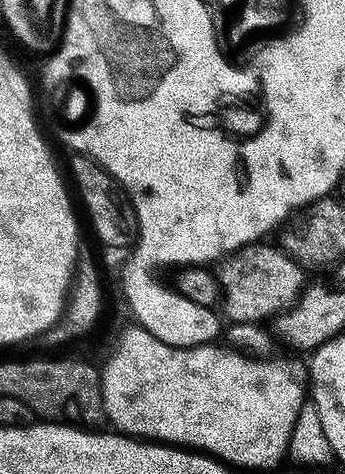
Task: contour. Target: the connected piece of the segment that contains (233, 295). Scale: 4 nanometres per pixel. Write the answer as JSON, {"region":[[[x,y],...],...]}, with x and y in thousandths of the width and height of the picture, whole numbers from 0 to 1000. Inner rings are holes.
{"region":[[[739,515],[722,521],[725,553],[713,540],[690,540],[655,572],[641,572],[638,593],[649,614],[655,662],[678,684],[759,684],[768,671],[803,673],[872,631],[890,610],[890,572],[861,542],[826,536],[783,515]]]}

